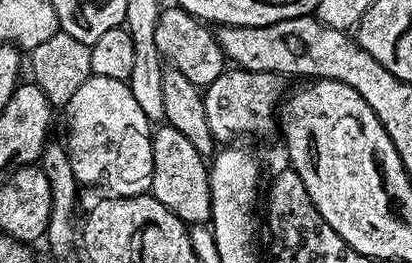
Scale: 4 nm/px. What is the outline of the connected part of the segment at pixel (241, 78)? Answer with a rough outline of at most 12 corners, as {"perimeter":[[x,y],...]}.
{"perimeter":[[225,68],[203,91],[215,141],[278,126],[285,79]]}

